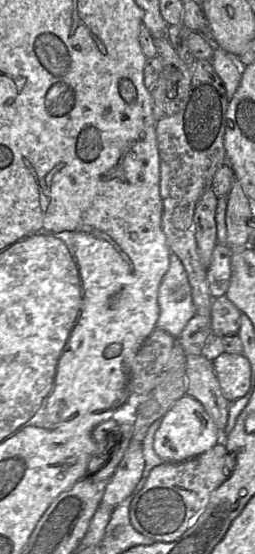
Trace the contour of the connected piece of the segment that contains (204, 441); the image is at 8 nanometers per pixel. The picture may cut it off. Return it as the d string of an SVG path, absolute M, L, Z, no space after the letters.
M185 395L177 400L162 417L153 447L156 454L166 462L182 462L211 450L222 439L223 434L201 403Z

